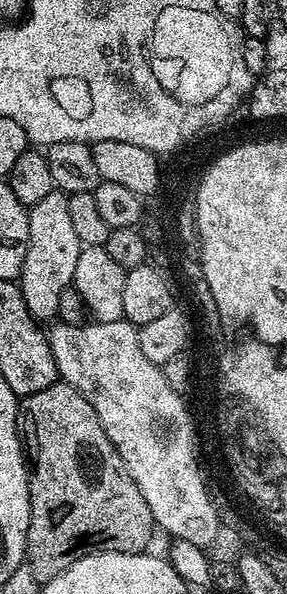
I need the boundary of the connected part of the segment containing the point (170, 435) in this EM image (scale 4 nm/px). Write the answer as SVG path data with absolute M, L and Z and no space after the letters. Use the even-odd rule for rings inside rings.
M120 320L115 323L99 323L93 321L83 325L66 325L57 323L47 333L49 349L57 364L57 376L64 384L75 387L85 396L87 403L95 407L95 415L107 431L107 439L119 451L131 479L143 491L143 499L147 499L147 507L151 507L151 515L158 530L166 529L173 539L187 539L187 543L195 543L203 547L203 519L211 519L209 503L205 499L197 472L193 469L192 449L189 441L189 421L181 409L180 402L169 393L171 383L163 375L161 365L145 353L145 346L139 336L138 326L130 321Z

